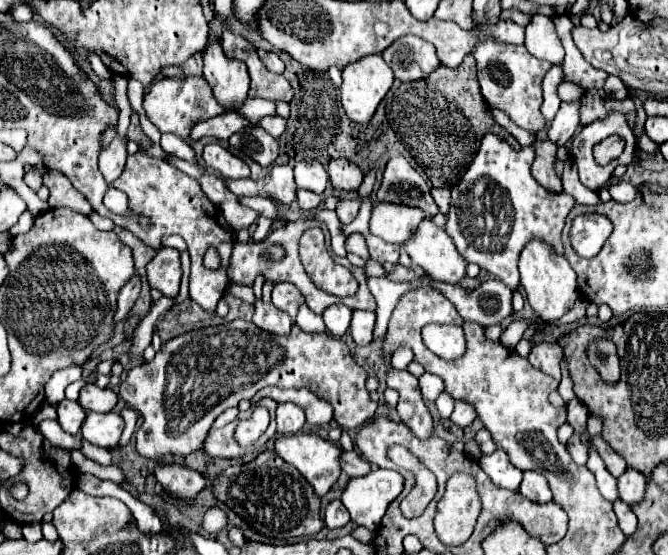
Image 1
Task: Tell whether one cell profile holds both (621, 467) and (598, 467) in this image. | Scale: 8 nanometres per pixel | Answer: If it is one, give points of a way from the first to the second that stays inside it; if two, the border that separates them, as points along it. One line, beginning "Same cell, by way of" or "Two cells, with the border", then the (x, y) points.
Two cells, with the border (590, 436), (590, 446), (597, 450), (597, 453), (605, 462), (607, 469), (610, 471), (610, 474), (613, 475), (613, 477), (618, 478)

